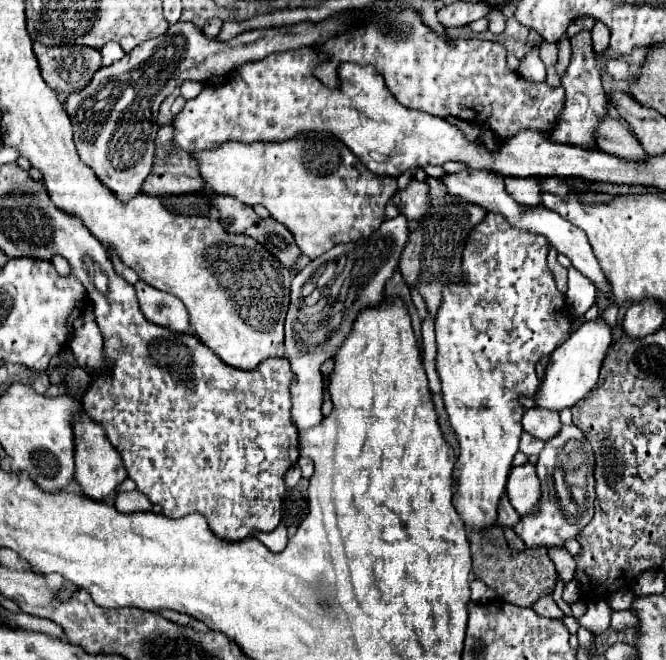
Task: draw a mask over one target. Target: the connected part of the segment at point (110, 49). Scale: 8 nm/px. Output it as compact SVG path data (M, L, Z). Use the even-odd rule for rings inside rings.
M116 42L104 44L100 52L102 52L102 64L104 66L108 66L108 64L112 64L112 62L116 62L116 60L120 60L124 56L124 50Z

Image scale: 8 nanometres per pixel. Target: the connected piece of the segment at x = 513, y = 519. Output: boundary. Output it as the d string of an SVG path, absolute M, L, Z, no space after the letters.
M502 496L500 508L498 508L498 524L506 526L506 528L514 528L514 524L518 524L518 520L520 520L520 516L512 508L512 504L508 502L508 496Z

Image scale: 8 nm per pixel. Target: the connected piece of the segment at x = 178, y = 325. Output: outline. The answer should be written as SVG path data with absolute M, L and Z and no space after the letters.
M138 280L138 284L134 284L134 288L136 288L136 298L140 304L140 310L146 316L146 320L150 320L158 326L166 326L176 332L194 334L194 330L188 324L188 312L186 312L186 306L182 304L182 300L178 300L176 296L172 296L168 292L160 292L142 280Z

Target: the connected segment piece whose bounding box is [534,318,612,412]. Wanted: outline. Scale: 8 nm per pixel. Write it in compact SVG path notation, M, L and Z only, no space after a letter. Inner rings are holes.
M602 318L584 322L578 330L574 330L572 336L552 352L544 370L544 378L540 380L538 390L534 394L536 406L552 412L562 412L564 408L572 408L578 400L584 400L598 382L598 370L610 342L612 342L612 330Z

